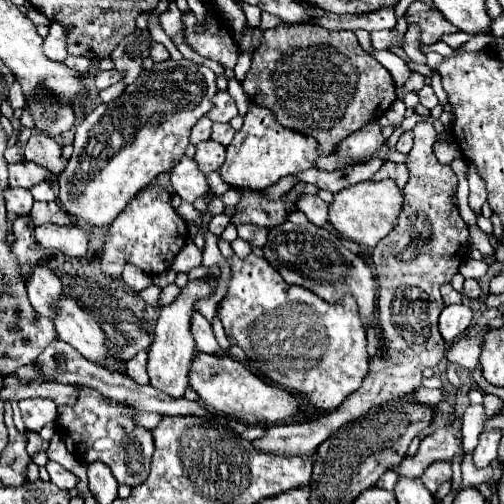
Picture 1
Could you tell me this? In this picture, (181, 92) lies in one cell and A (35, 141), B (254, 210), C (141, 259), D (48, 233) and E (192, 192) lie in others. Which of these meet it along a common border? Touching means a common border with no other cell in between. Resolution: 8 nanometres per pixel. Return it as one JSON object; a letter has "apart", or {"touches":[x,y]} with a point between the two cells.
{"A":{"touches":[65,168]},"B":"apart","C":{"touches":[127,204]},"D":{"touches":[81,227]},"E":{"touches":[176,163]}}

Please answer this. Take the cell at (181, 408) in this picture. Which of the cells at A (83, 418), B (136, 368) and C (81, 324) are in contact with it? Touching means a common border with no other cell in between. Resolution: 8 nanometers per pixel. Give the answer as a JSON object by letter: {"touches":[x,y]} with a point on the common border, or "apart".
{"A":{"touches":[108,398]},"B":{"touches":[135,381]},"C":{"touches":[81,354]}}

